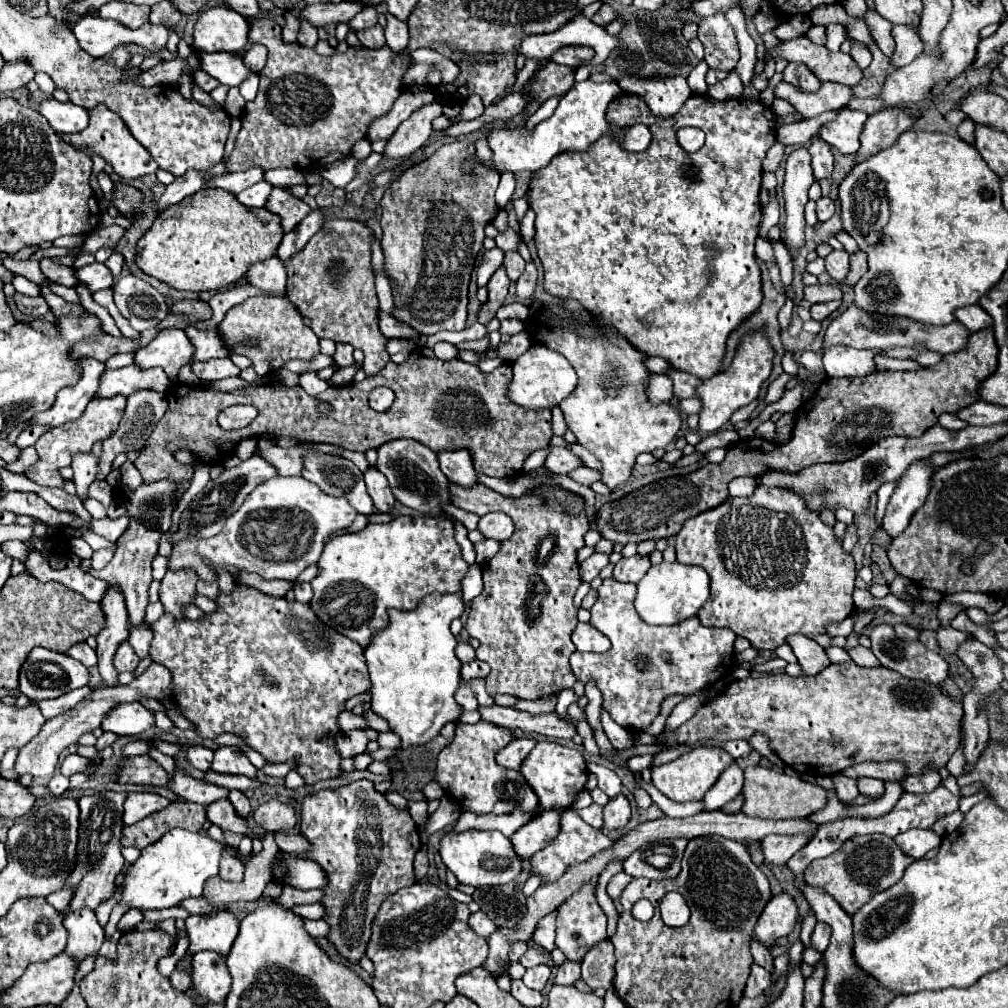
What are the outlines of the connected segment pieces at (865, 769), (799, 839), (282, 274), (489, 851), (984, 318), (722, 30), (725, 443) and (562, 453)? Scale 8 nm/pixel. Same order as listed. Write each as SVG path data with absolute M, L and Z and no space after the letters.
M891 761L891 763L861 763L861 765L853 765L847 771L843 771L843 775L847 777L879 777L883 781L903 781L905 779L905 765Z
M767 835L761 841L761 849L767 863L785 865L807 843L805 835Z
M273 255L273 259L265 259L265 263L253 263L253 267L249 267L245 279L249 279L251 285L255 285L271 295L283 295L287 271L285 271L283 261L277 255Z
M445 831L439 847L439 855L447 869L455 873L459 883L485 887L485 885L503 885L513 881L521 873L523 861L515 855L511 841L499 831Z
M969 305L969 307L959 307L959 311L953 313L955 319L965 325L971 333L973 331L979 331L979 329L985 329L985 327L991 327L993 325L993 319L987 311L983 311L983 307L979 305Z
M711 15L697 23L697 37L705 45L705 61L711 69L731 71L739 61L735 31L725 15Z
M723 430L703 438L696 446L696 451L706 453L714 448L728 448L740 441L737 430Z
M551 447L551 453L545 461L545 467L549 467L557 475L567 475L581 465L583 465L583 461L573 451L563 449L563 447Z

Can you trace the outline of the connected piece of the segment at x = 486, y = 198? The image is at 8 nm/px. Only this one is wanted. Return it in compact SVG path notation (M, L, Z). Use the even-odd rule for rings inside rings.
M461 139L439 147L429 159L419 165L403 171L383 193L381 199L381 247L385 257L385 273L393 279L393 317L409 327L413 327L419 335L433 335L441 329L461 331L465 329L467 319L467 289L471 281L471 271L475 267L475 259L483 249L485 225L491 223L497 215L495 205L495 189L499 185L499 173L489 171L479 165L475 175L465 175L461 171L461 163L465 157L475 155L475 145Z

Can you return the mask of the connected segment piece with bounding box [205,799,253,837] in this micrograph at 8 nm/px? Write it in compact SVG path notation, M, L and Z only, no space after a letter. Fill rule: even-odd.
M219 799L219 801L211 803L211 805L207 805L205 811L207 811L207 819L213 825L221 827L223 831L233 831L233 833L241 833L245 837L253 837L253 833L247 831L249 829L247 821L237 817L237 813L235 813L233 805L229 803L229 799Z

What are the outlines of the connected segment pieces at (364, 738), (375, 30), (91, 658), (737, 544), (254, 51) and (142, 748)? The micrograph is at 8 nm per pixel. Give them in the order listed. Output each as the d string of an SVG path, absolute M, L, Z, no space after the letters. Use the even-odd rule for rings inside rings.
M365 729L365 731L347 731L347 733L339 733L337 735L337 749L341 753L341 757L355 757L359 753L365 753L367 743L377 739L377 731L375 729Z
M375 25L371 29L363 29L357 33L357 37L367 49L379 49L385 45L385 33L383 33L381 25Z
M85 641L73 645L65 655L77 659L79 663L85 663L85 667L93 667L93 665L97 665L97 655L95 655L95 651L93 651Z
M757 485L755 493L751 497L729 497L725 503L721 503L715 509L709 509L689 521L685 521L683 529L675 535L675 549L677 549L677 561L685 563L685 565L699 565L707 571L707 575L711 577L711 597L707 599L707 603L701 607L701 611L697 613L699 621L707 627L725 627L731 629L737 637L745 637L751 647L761 649L761 651L773 651L779 645L785 643L785 637L791 633L801 633L801 635L821 635L825 633L825 625L835 623L835 621L843 621L845 617L851 615L853 611L853 589L855 589L855 561L853 557L841 547L841 541L835 537L833 527L823 523L819 519L817 511L809 511L809 507L805 507L805 499L801 499L797 495L797 491L789 491L785 487L765 487L765 485Z
M254 44L243 54L246 66L254 73L259 73L267 61L267 48L261 44Z
M131 741L131 743L127 743L125 749L123 749L123 753L125 753L127 757L137 757L137 755L147 753L147 751L149 751L149 743L145 743L145 741Z

